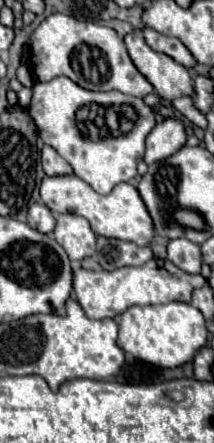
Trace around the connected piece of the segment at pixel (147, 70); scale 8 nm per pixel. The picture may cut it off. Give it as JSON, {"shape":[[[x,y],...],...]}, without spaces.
{"shape":[[[129,32],[123,40],[127,42],[127,52],[135,68],[153,84],[155,92],[161,98],[173,100],[185,94],[193,94],[193,80],[187,68],[173,62],[173,58],[169,58],[167,54],[151,50],[141,32]]]}

